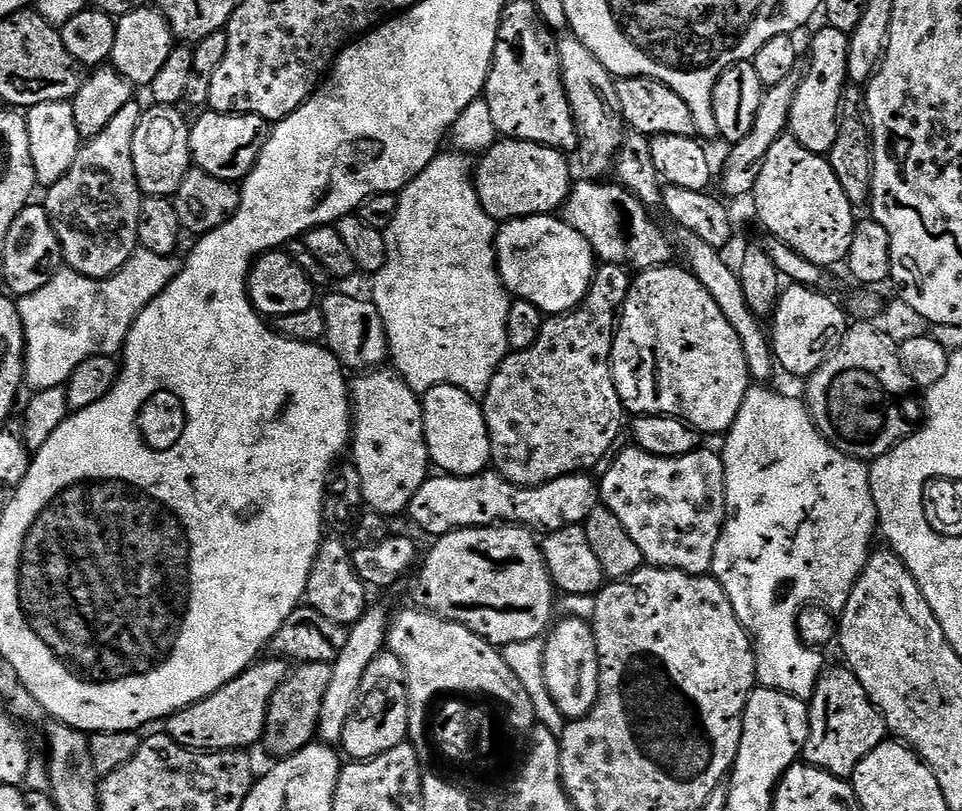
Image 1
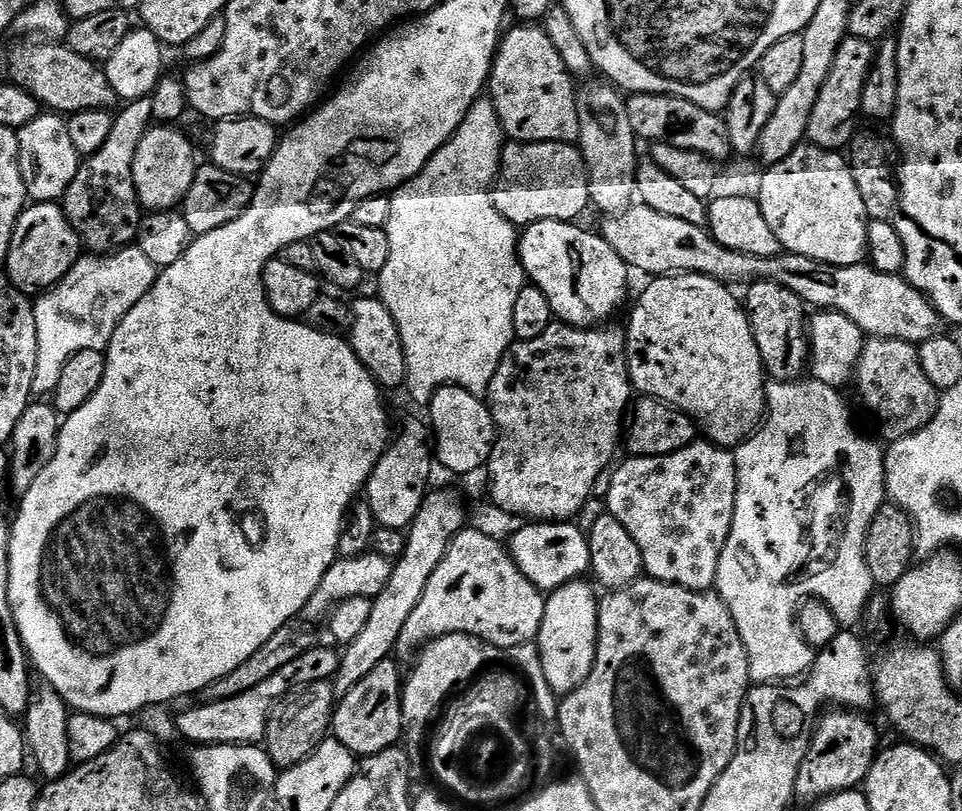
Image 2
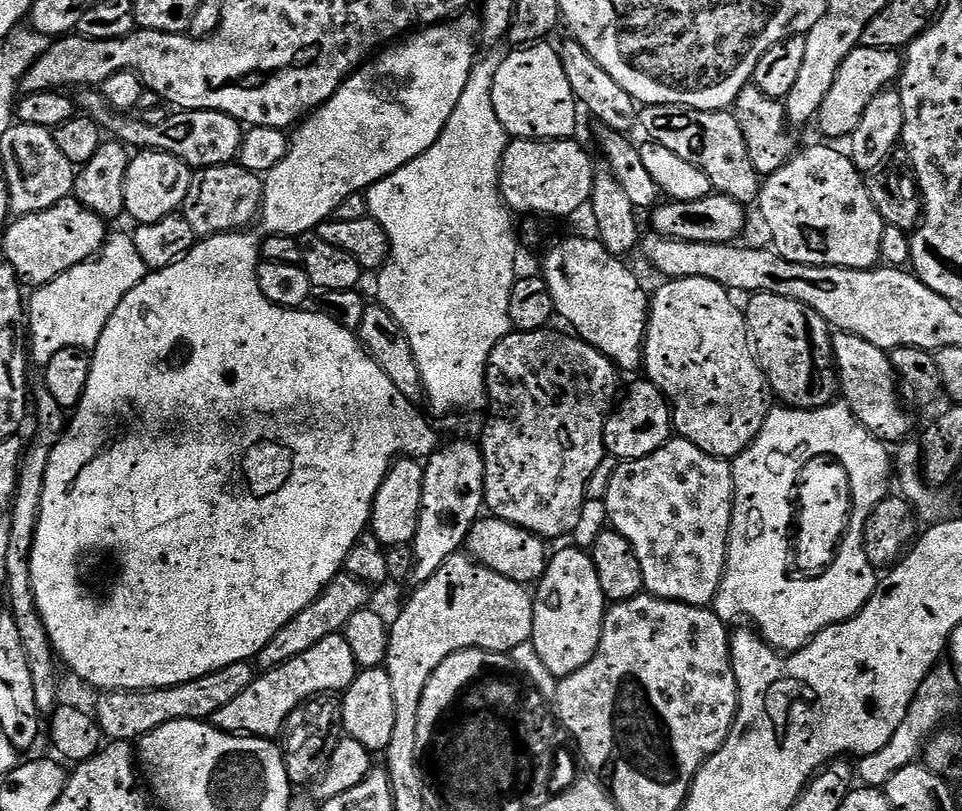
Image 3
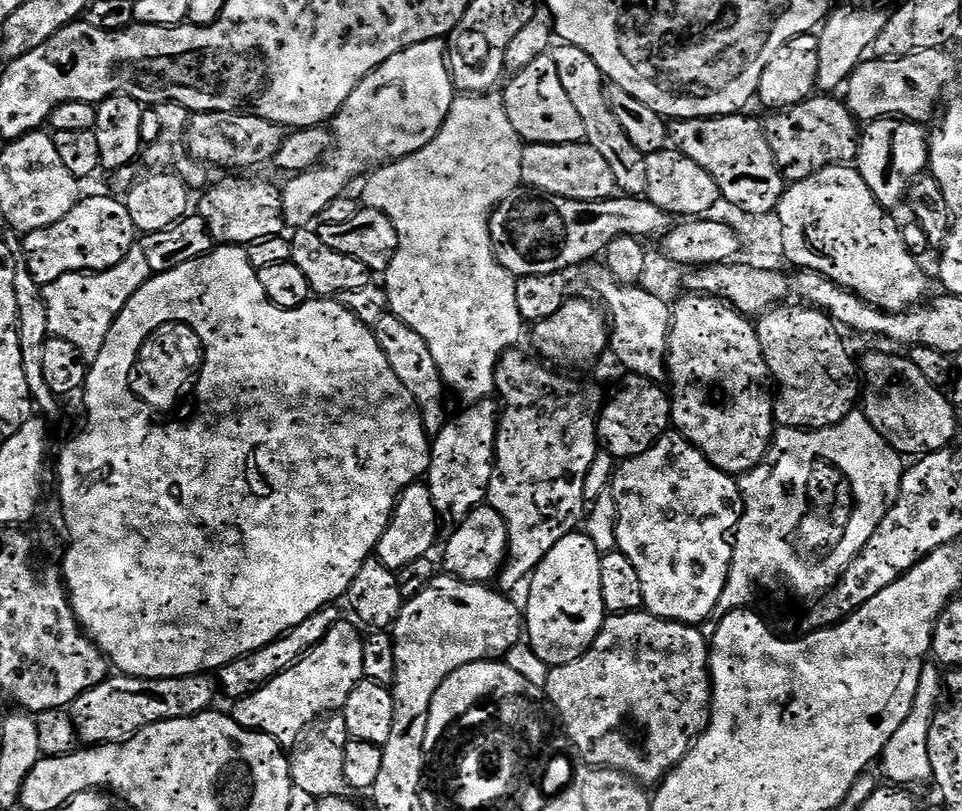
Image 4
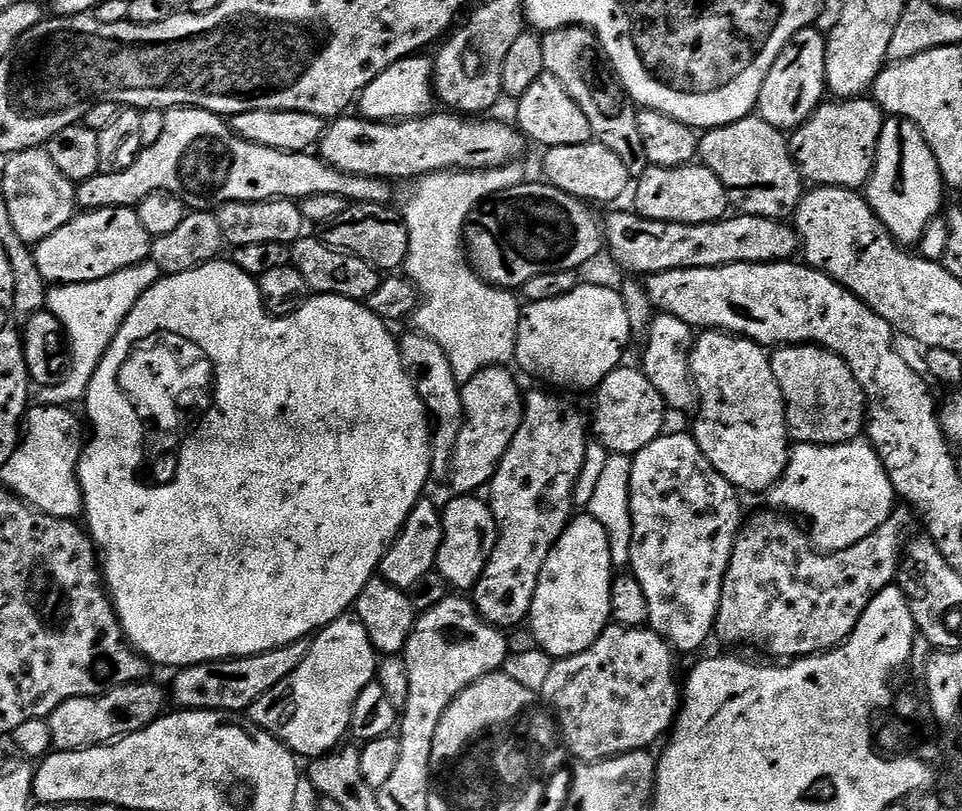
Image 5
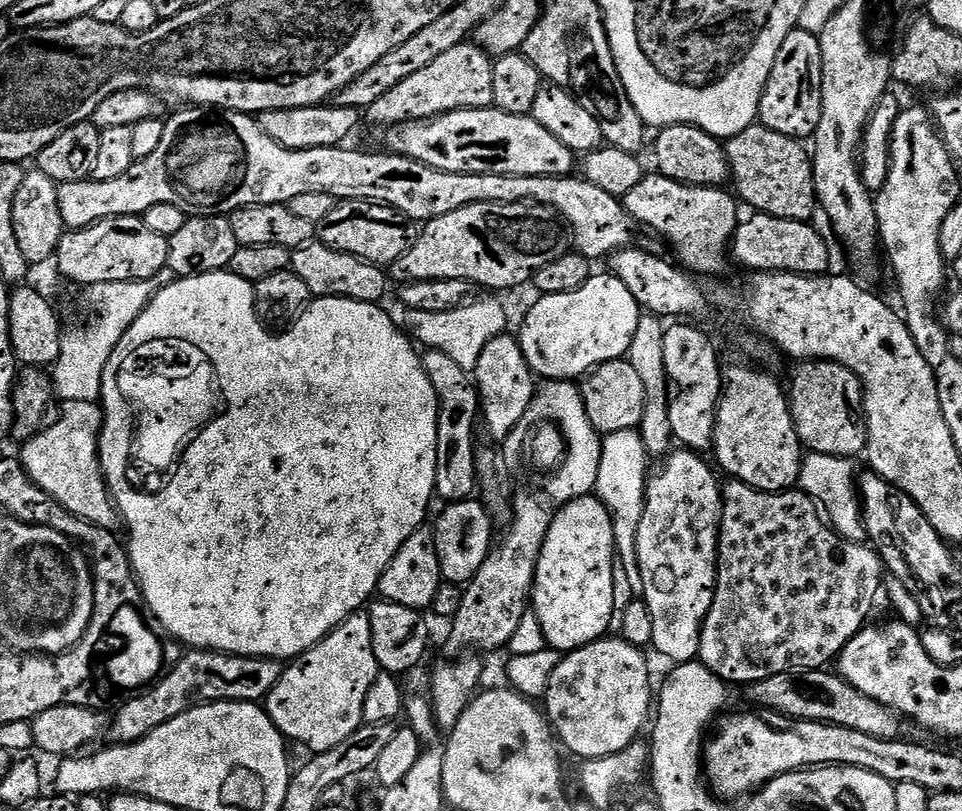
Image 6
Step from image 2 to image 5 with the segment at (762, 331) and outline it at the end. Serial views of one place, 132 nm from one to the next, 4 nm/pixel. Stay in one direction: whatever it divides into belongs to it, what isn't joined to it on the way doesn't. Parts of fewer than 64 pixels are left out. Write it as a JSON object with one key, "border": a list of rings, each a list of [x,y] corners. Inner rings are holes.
{"border":[[[786,344],[777,347],[771,358],[784,399],[788,435],[796,444],[841,444],[865,431],[864,391],[841,356],[818,344]]]}

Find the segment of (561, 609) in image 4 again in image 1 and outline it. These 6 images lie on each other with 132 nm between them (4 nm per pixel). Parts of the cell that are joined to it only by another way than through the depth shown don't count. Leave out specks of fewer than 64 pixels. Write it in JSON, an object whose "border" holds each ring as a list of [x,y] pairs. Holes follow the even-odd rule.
{"border":[[[587,619],[559,620],[551,625],[544,640],[544,673],[546,690],[550,690],[550,698],[554,698],[554,706],[558,706],[565,721],[571,722],[590,714],[598,698],[600,663],[591,623]]]}

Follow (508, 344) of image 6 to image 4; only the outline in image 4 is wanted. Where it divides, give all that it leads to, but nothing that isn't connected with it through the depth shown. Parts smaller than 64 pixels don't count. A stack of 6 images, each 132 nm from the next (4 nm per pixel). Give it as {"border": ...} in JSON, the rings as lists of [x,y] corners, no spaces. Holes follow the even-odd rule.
{"border":[[[495,399],[467,405],[435,433],[431,441],[432,461],[428,463],[426,483],[434,498],[436,513],[445,525],[455,526],[488,499],[492,465],[496,463],[496,435],[500,429],[501,409]]]}

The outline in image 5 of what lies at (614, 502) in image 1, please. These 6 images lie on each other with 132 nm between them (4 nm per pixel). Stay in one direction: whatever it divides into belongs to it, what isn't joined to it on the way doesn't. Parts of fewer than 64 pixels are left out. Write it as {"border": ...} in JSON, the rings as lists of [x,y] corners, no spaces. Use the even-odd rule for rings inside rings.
{"border":[[[669,431],[632,457],[630,470],[630,572],[642,582],[646,602],[650,602],[648,624],[653,632],[667,640],[677,653],[696,652],[708,636],[713,635],[716,615],[722,598],[722,582],[730,566],[736,535],[740,533],[740,500],[738,489],[702,454],[691,434]]]}

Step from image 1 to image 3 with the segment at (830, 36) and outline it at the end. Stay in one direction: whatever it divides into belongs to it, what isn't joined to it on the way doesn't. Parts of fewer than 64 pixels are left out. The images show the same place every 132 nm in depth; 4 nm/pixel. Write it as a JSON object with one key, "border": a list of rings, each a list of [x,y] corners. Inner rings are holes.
{"border":[[[858,46],[842,62],[838,68],[838,74],[834,78],[834,86],[830,88],[830,94],[826,96],[826,102],[822,102],[818,125],[824,136],[829,136],[829,141],[840,142],[843,138],[851,137],[853,130],[862,122],[862,114],[870,102],[880,92],[889,86],[895,85],[900,79],[902,71],[902,56],[899,51],[885,50],[882,48],[866,48]]]}

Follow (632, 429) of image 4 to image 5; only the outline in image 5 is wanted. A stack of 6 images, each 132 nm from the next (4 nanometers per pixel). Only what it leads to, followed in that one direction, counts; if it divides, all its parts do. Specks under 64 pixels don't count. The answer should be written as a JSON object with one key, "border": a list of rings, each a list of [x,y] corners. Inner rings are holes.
{"border":[[[639,367],[615,368],[606,374],[604,381],[594,390],[596,396],[596,417],[591,417],[590,432],[595,443],[607,448],[617,456],[635,456],[638,450],[650,446],[665,431],[664,412],[666,405],[662,394],[654,390],[654,382],[646,378]]]}

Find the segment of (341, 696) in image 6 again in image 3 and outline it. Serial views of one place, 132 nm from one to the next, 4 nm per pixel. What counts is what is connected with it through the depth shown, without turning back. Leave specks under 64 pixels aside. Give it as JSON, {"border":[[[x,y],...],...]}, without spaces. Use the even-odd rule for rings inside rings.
{"border":[[[342,634],[327,636],[322,638],[322,642],[310,646],[310,650],[290,658],[290,662],[279,664],[277,668],[269,668],[257,675],[256,681],[242,690],[242,694],[238,694],[234,702],[222,706],[222,710],[212,716],[210,723],[224,732],[276,738],[295,708],[303,709],[309,702],[324,698],[320,696],[327,692],[347,692],[349,686],[356,681],[357,675],[358,669],[354,662],[354,653],[350,650],[350,642],[346,642]]]}

